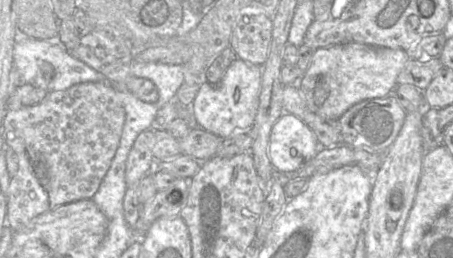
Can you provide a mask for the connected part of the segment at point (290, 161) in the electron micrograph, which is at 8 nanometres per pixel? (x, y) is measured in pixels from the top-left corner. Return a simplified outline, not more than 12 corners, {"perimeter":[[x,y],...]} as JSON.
{"perimeter":[[295,115],[274,123],[268,154],[275,170],[296,171],[319,149]]}

